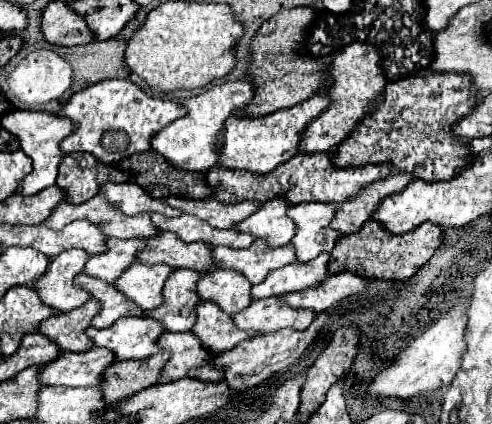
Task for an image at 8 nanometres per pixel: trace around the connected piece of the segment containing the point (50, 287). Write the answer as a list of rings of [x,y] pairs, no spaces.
[[[81,249],[63,251],[61,255],[57,255],[57,259],[53,259],[53,267],[49,267],[49,275],[45,275],[41,283],[33,285],[37,287],[37,291],[41,291],[41,299],[63,313],[87,303],[91,299],[91,293],[73,283],[73,279],[83,271],[87,259],[89,253]]]

